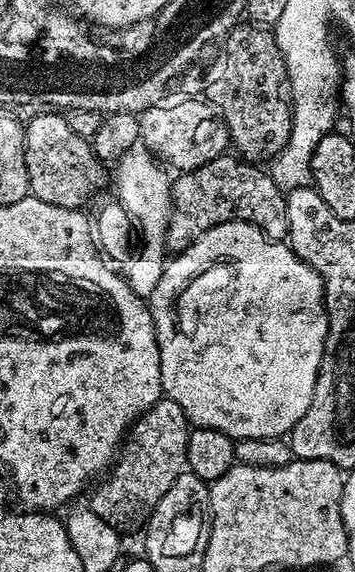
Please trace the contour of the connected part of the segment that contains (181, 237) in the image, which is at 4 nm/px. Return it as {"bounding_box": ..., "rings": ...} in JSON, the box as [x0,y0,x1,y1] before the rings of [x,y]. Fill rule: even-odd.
{"bounding_box":[168,152,288,251],"rings":[[[225,152],[193,170],[177,173],[171,179],[172,215],[168,221],[168,246],[173,251],[185,250],[210,228],[227,222],[248,222],[273,240],[288,237],[285,191],[274,184],[271,173],[259,165],[245,162]]]}

